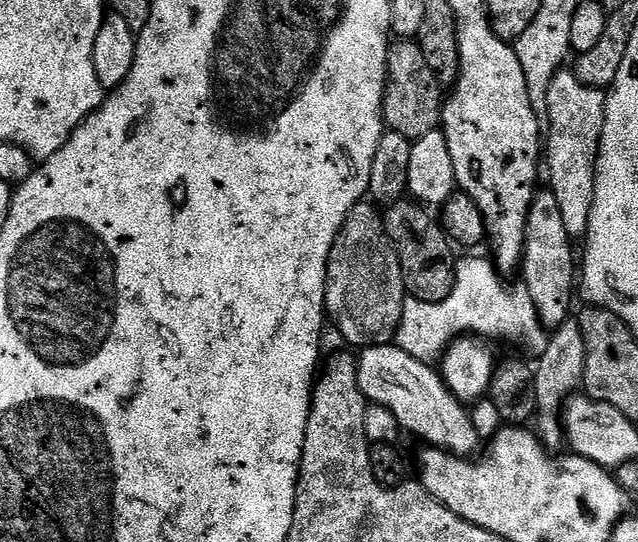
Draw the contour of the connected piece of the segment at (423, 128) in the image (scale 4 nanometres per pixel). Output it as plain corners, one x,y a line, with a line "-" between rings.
397,39
388,49
387,79
384,82
384,123
387,131
419,142
423,136
441,127
443,111
442,85
434,78
434,70
426,66
420,45
412,40

